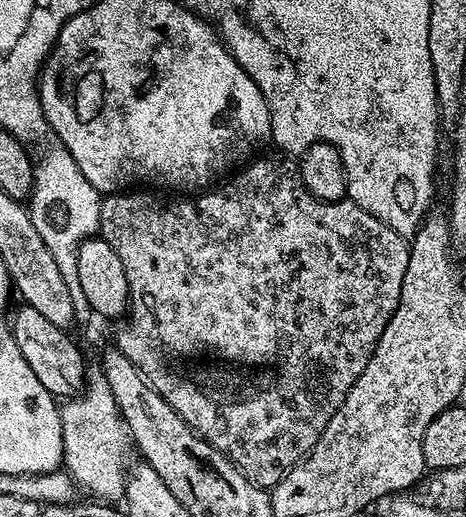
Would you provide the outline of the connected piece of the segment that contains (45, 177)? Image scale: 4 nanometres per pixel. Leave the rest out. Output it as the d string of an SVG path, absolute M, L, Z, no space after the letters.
M57 139L39 149L39 157L34 158L35 178L29 198L29 212L37 235L49 247L49 255L57 259L57 271L61 271L68 283L75 283L79 245L84 240L96 236L99 227L99 202L101 194L81 175L81 167L69 155L69 151Z

